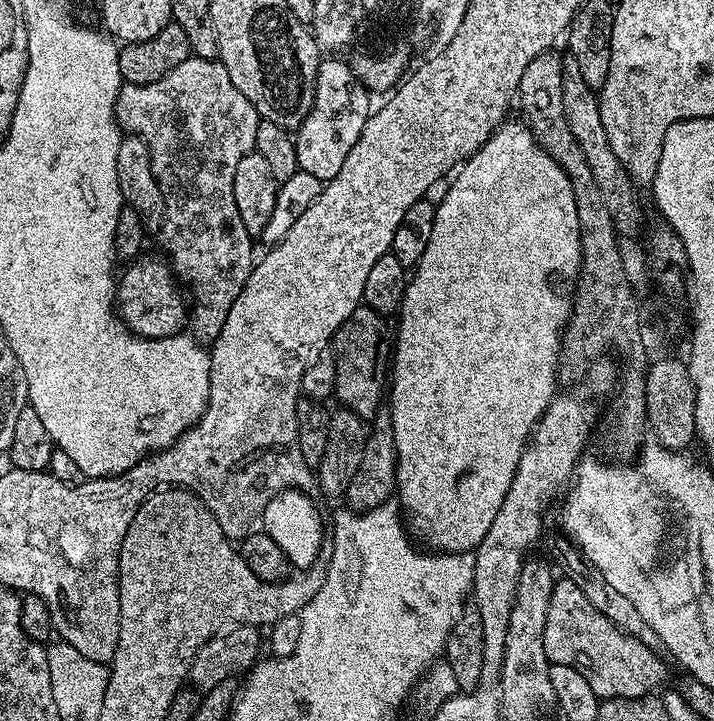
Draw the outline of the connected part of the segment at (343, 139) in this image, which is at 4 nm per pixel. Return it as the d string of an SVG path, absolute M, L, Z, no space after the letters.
M344 58L321 59L312 109L306 114L302 126L294 132L299 171L314 174L314 178L325 182L333 180L338 170L342 170L370 115L368 89L353 72L351 63L340 59Z

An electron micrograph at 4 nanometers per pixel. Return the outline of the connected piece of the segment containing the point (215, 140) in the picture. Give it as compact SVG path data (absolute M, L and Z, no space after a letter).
M192 56L187 60L183 60L178 66L174 66L174 70L170 70L170 74L158 78L158 82L150 82L149 84L124 84L116 99L116 123L120 125L121 129L127 135L139 136L141 140L146 142L146 146L150 150L154 178L162 190L162 198L164 199L164 221L160 227L158 239L160 239L161 246L164 247L165 254L163 253L163 255L170 261L170 267L177 281L187 289L190 296L190 291L192 291L193 297L191 296L191 299L194 301L194 304L194 299L196 299L196 304L200 307L196 308L195 304L195 307L191 309L190 328L193 328L191 331L204 342L215 340L216 335L222 330L224 319L230 310L230 306L234 306L238 294L242 294L242 290L252 273L254 263L252 244L254 244L254 238L246 230L246 222L242 222L242 214L234 202L234 170L238 170L238 162L242 162L242 158L246 158L246 154L256 151L256 139L258 138L258 126L260 122L261 118L256 113L256 107L237 90L234 82L230 82L230 74L226 74L226 66L221 64L219 59L203 60L197 56Z

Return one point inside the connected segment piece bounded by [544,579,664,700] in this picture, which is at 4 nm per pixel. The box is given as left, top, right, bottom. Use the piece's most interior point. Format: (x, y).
(577, 634)

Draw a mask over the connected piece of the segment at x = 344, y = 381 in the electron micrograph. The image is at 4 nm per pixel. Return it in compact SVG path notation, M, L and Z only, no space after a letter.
M361 306L342 322L342 326L337 330L335 336L330 341L330 351L336 358L336 391L335 399L340 399L339 403L350 409L354 414L358 414L361 420L368 422L377 412L381 411L383 402L386 400L386 385L390 380L390 357L394 348L390 343L389 321L380 316L373 308Z

